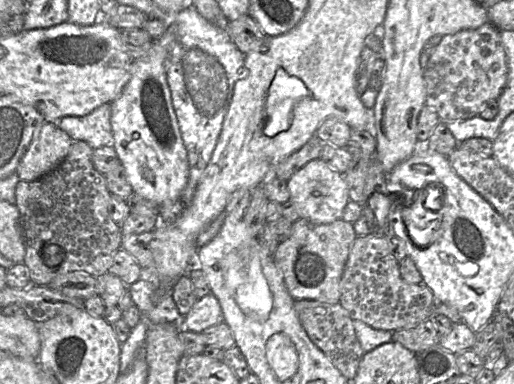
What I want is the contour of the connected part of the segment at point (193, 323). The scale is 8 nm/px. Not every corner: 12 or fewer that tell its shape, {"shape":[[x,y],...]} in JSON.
{"shape":[[211,292],[198,299],[184,318],[184,329],[201,333],[223,322]]}

